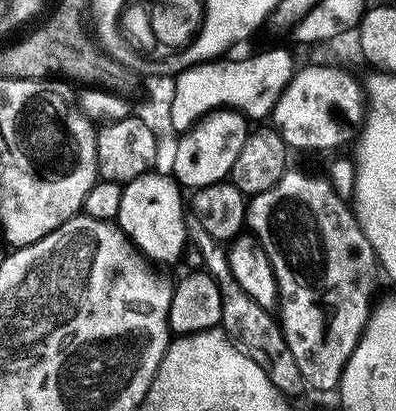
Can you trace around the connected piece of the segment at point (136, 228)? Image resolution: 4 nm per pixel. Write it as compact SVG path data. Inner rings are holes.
M156 170L148 171L124 184L123 202L115 222L143 255L161 264L179 258L181 249L186 248L187 203L181 200L183 188L172 174L157 174Z

